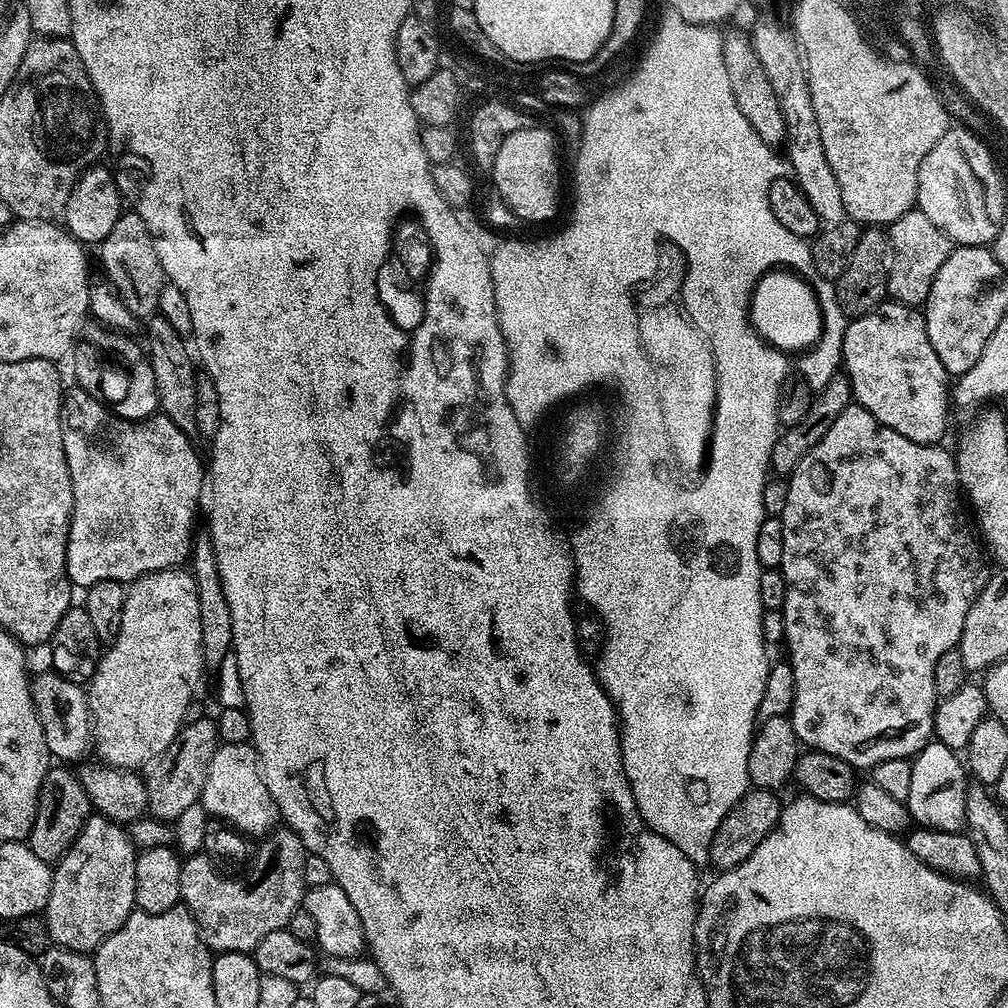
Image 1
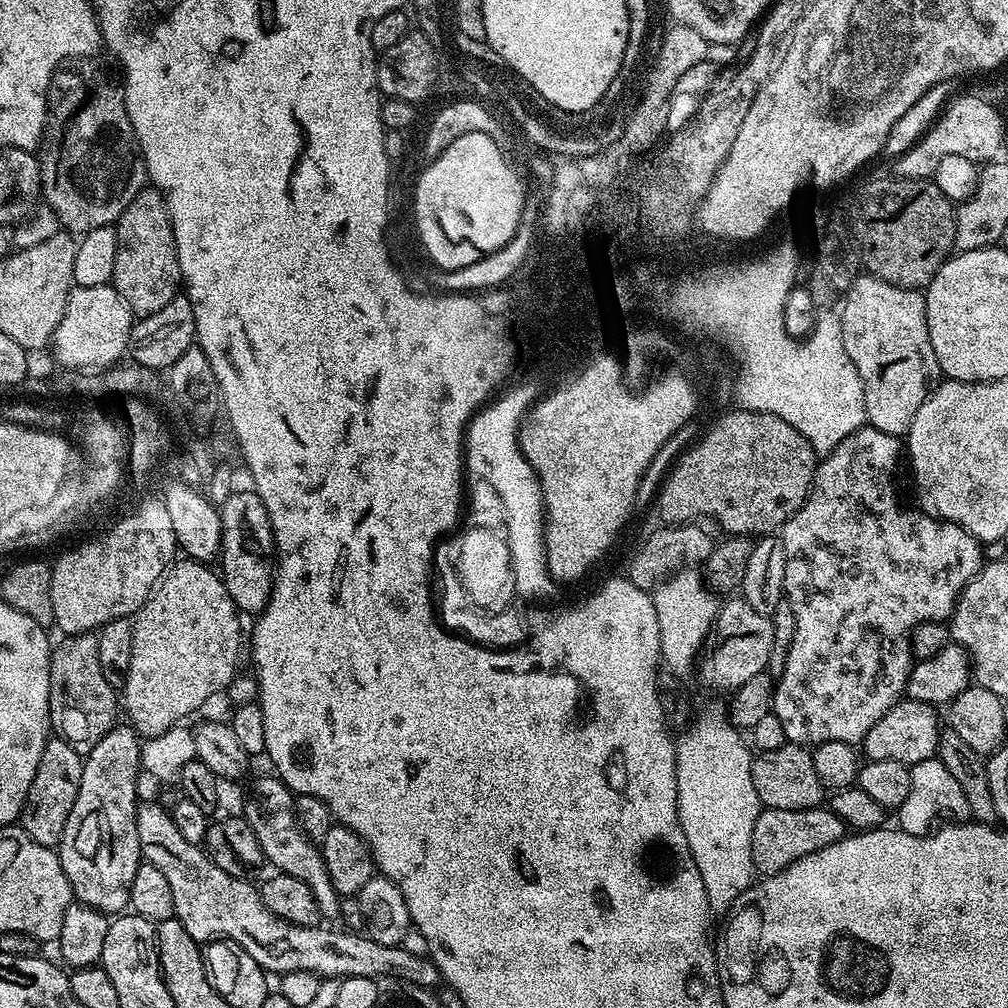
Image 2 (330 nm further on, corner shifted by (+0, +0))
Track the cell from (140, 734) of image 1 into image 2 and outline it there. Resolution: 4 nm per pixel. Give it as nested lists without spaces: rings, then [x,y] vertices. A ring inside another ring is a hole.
[[[181,559],[173,563],[164,573],[159,584],[152,589],[147,602],[140,607],[132,620],[134,626],[134,650],[130,654],[130,666],[123,673],[122,708],[128,711],[127,723],[135,728],[141,737],[147,738],[162,734],[168,728],[177,727],[183,716],[196,714],[201,708],[196,704],[196,684],[204,680],[204,696],[207,701],[223,693],[230,682],[238,675],[232,660],[241,663],[240,619],[235,602],[230,598],[223,579],[212,572],[207,563],[198,560]]]

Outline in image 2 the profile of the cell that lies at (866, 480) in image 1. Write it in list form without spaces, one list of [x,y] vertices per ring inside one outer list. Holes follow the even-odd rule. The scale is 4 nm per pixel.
[[[865,426],[859,428],[854,434],[847,436],[833,452],[827,453],[817,463],[816,473],[812,479],[812,488],[808,492],[808,497],[804,499],[804,505],[793,514],[790,519],[785,522],[782,531],[779,533],[780,541],[784,544],[786,550],[786,578],[784,579],[784,595],[790,602],[790,606],[794,610],[794,618],[796,619],[796,629],[794,630],[794,642],[790,642],[790,650],[788,651],[788,657],[786,658],[786,666],[782,670],[782,674],[775,681],[775,692],[772,696],[771,711],[776,714],[779,722],[782,722],[782,728],[785,730],[785,738],[788,742],[799,744],[801,746],[815,746],[822,742],[846,742],[847,744],[859,745],[863,741],[864,735],[870,730],[870,726],[874,726],[874,722],[878,722],[878,718],[882,718],[882,714],[886,714],[886,710],[890,710],[902,697],[905,695],[908,687],[908,676],[912,672],[912,665],[914,663],[912,659],[912,631],[919,624],[925,624],[926,622],[934,622],[939,620],[941,622],[947,621],[954,609],[956,609],[956,603],[958,598],[962,594],[962,590],[968,583],[970,583],[975,576],[980,573],[980,569],[984,567],[986,563],[986,552],[982,547],[981,541],[975,540],[966,530],[962,530],[962,526],[952,524],[949,520],[942,520],[935,515],[929,514],[927,511],[915,512],[912,508],[903,508],[900,505],[900,496],[896,493],[896,475],[900,472],[900,456],[902,460],[902,440],[899,436],[891,436],[886,434],[882,430],[871,426]]]

